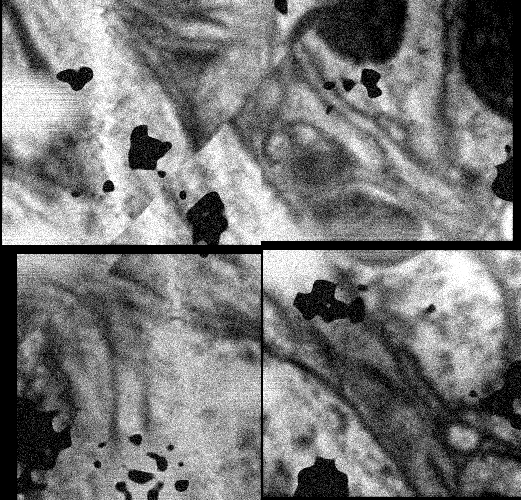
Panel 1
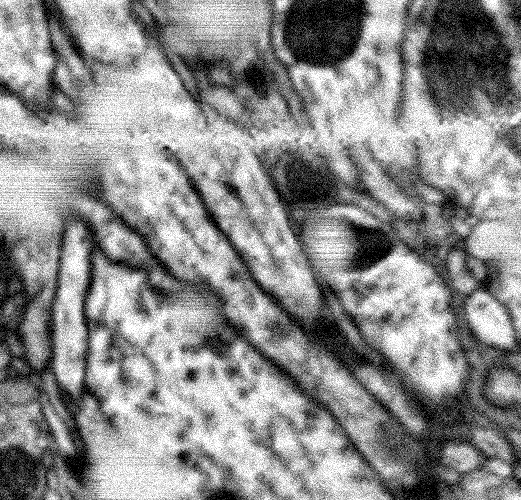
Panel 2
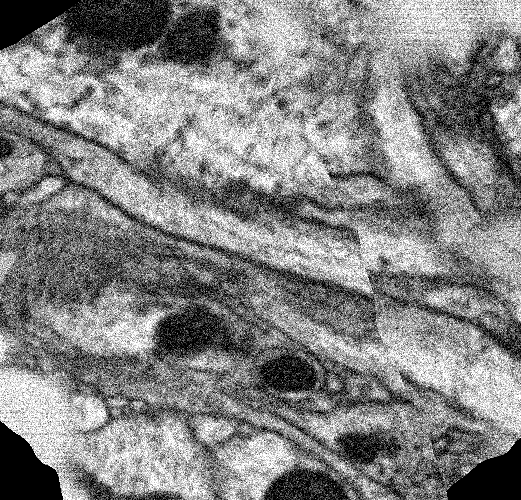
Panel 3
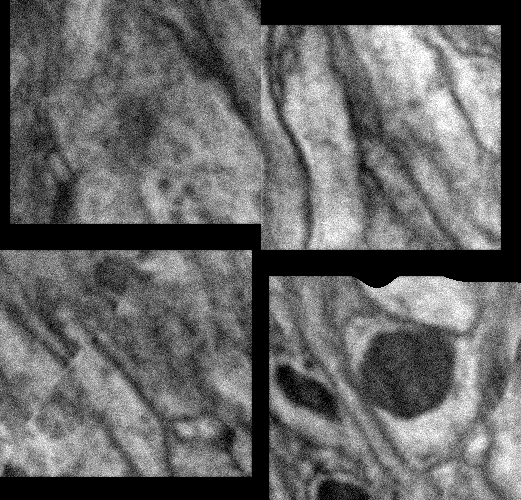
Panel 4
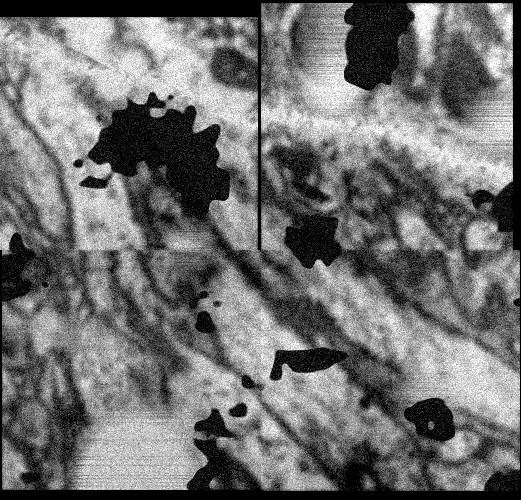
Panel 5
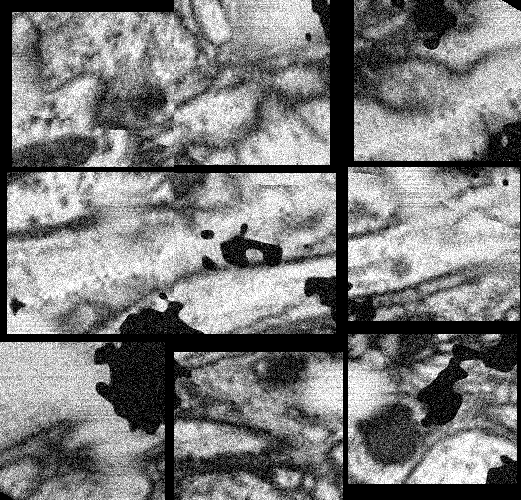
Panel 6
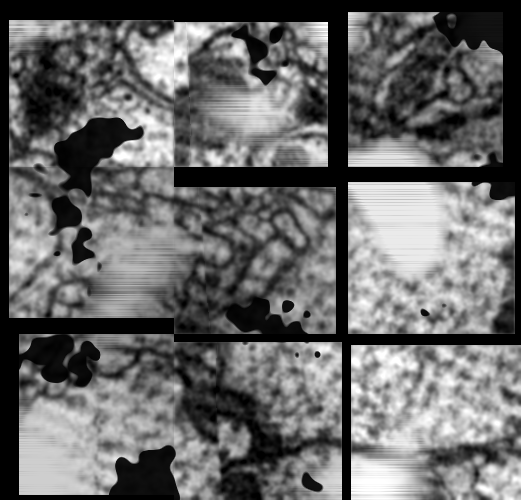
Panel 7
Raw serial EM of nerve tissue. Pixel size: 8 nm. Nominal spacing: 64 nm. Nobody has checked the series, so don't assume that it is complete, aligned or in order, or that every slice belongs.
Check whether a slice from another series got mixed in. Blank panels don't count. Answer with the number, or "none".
7

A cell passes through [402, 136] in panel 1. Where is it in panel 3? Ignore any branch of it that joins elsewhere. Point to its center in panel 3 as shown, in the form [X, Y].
[210, 430]

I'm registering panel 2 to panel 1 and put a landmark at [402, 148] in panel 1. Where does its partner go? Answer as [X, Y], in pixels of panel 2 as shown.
[384, 168]

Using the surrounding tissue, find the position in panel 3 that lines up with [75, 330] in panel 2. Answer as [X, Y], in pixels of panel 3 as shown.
[384, 107]

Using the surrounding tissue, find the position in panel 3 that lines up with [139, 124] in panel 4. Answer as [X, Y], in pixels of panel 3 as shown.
[319, 79]

